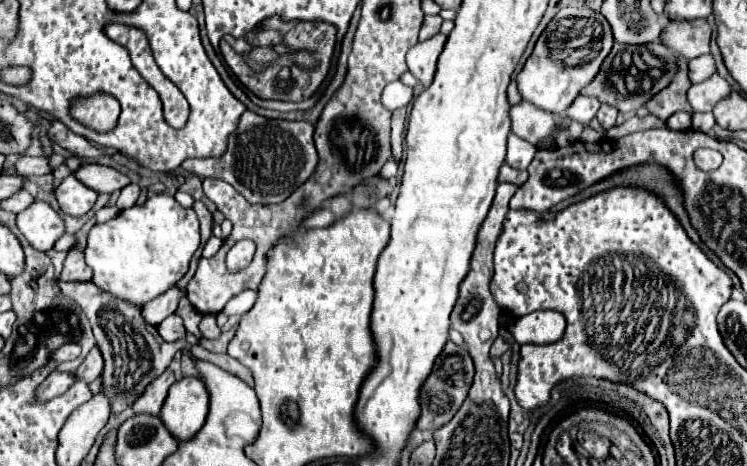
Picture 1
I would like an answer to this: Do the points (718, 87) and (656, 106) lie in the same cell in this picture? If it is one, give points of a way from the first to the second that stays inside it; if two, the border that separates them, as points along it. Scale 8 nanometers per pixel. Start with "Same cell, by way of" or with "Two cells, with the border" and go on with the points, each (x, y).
Two cells, with the border (691, 84), (690, 89), (687, 91), (687, 99), (690, 103), (690, 106), (692, 107), (692, 113)

